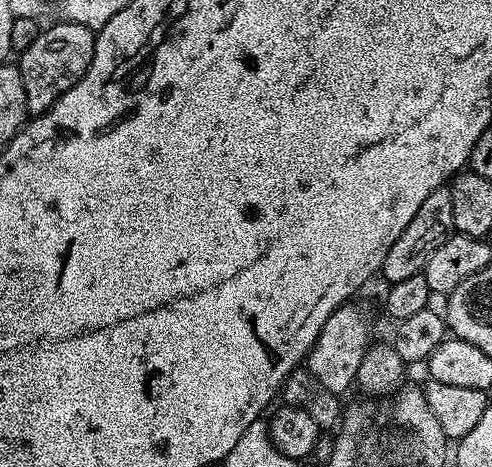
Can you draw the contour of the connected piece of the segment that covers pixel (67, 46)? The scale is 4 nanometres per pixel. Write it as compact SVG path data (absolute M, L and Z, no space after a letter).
M57 21L54 27L46 26L35 37L31 49L20 52L19 66L23 77L23 93L27 93L29 115L42 115L67 89L71 89L87 73L97 40L94 28L78 23Z

